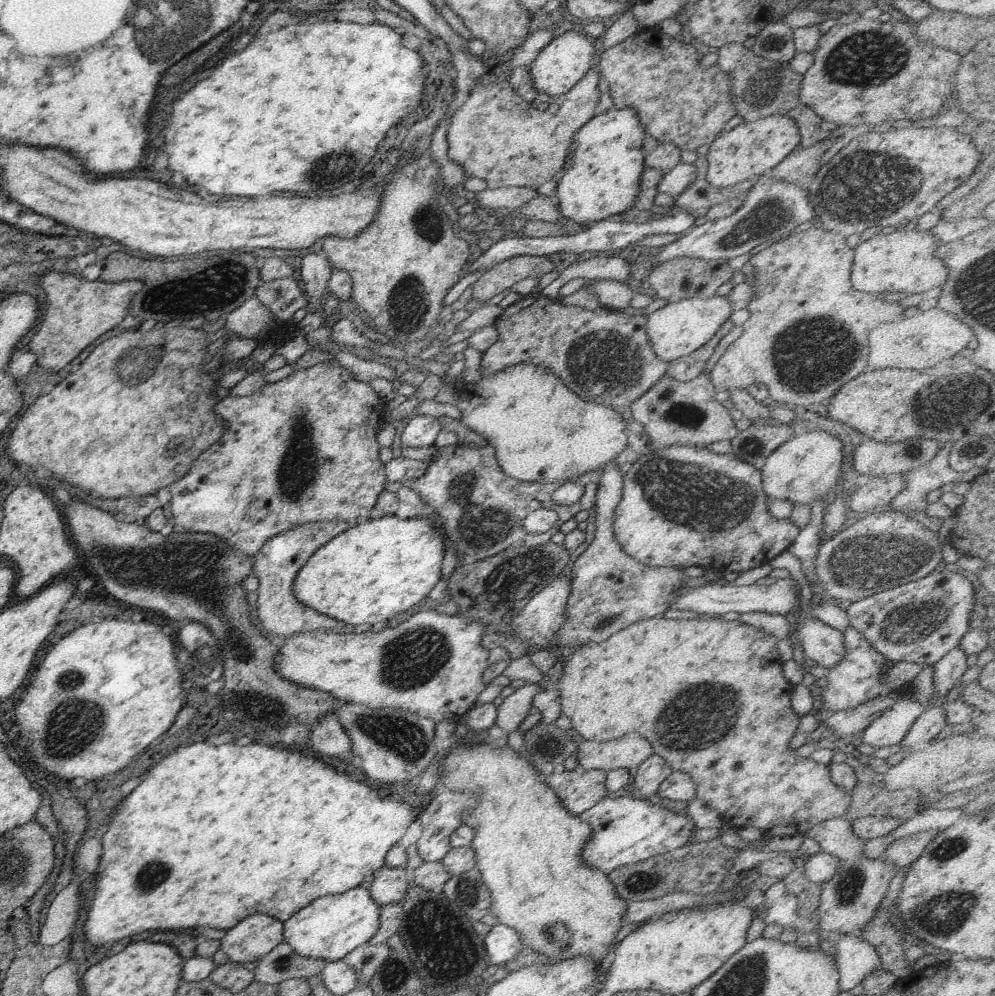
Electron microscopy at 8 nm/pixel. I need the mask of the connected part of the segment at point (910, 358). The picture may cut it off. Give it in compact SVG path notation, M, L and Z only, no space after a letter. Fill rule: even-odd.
M928 310L920 312L912 318L904 318L900 322L884 324L884 332L874 328L870 332L870 358L866 364L866 372L884 370L884 368L918 368L928 370L936 366L944 358L958 355L966 344L972 340L972 330L962 324L954 314L944 310ZM888 330L888 332L886 332Z

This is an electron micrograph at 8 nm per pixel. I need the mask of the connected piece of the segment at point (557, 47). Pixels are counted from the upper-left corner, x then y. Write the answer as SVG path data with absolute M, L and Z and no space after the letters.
M574 31L552 39L530 65L529 74L535 90L556 98L567 94L582 78L585 78L587 73L594 68L592 58L594 58L595 49L589 39Z

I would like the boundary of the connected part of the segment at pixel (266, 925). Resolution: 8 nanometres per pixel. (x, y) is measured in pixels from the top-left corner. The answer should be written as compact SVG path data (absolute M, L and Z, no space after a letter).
M266 914L248 916L219 940L219 950L231 962L252 963L283 942L282 923Z

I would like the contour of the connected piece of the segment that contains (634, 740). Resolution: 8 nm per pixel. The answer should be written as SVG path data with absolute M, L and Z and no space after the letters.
M626 734L610 742L582 742L578 748L580 769L604 772L615 769L632 770L652 754L652 746L640 734Z

